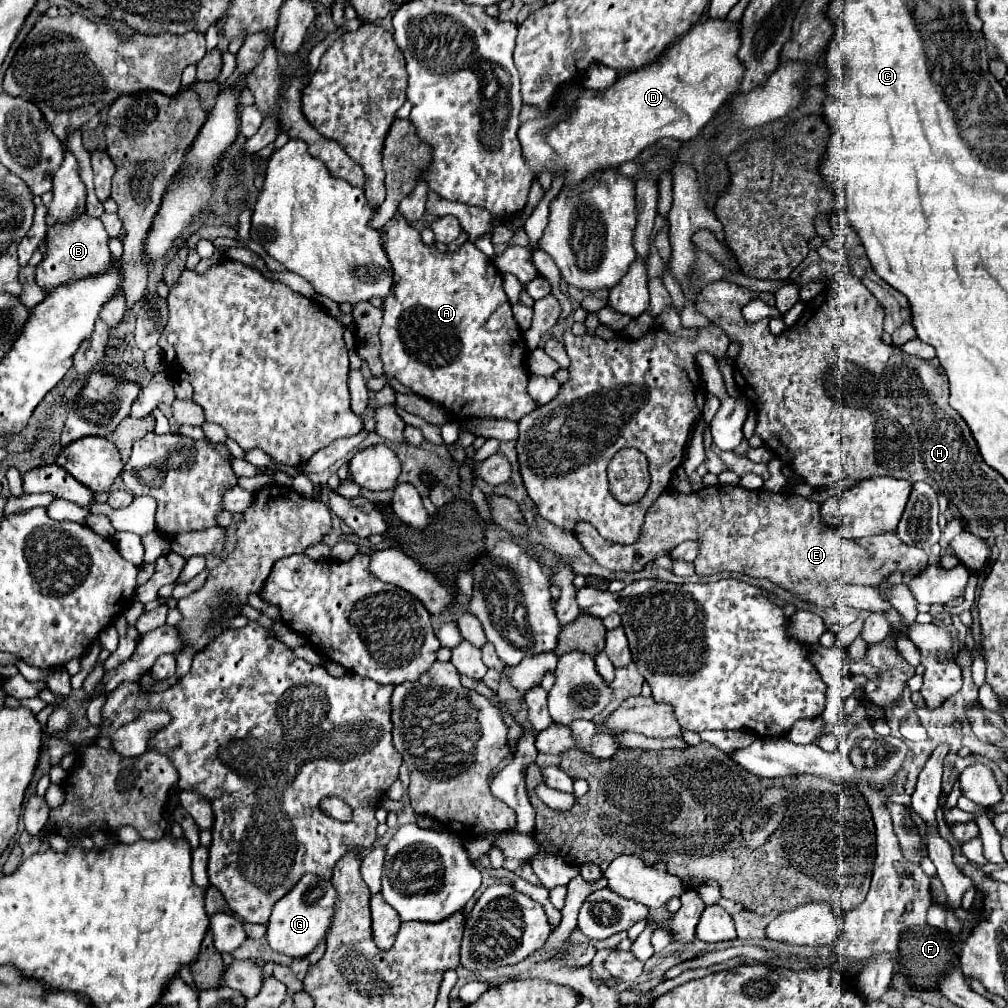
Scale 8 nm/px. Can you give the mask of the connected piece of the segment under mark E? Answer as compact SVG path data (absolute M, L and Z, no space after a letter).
M723 484L691 494L661 494L647 510L641 538L631 546L621 546L601 538L589 522L577 522L575 536L585 552L609 570L627 570L627 558L633 562L633 550L657 550L657 556L661 556L685 540L701 540L701 550L695 558L695 572L699 576L711 576L727 570L743 572L755 578L771 578L781 588L819 606L833 604L837 600L839 586L879 586L891 572L917 576L927 568L927 554L919 548L903 544L897 534L843 540L835 530L821 524L819 504L809 498L787 492L749 491L741 486Z

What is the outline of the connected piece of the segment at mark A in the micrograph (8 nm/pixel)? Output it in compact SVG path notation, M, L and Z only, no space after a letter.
M393 218L383 228L383 248L393 266L395 288L383 302L381 360L385 372L397 378L415 394L441 404L455 420L493 416L519 422L537 408L527 394L529 374L523 366L523 338L511 314L511 304L501 286L501 272L473 242L465 242L457 252L439 252L425 246L419 232L405 218Z

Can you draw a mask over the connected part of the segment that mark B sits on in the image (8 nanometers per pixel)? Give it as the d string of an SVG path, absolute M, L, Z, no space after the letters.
M79 214L77 218L69 222L55 222L53 226L47 226L43 244L47 248L45 258L37 266L37 284L45 290L51 290L55 286L61 286L69 280L87 278L91 274L99 274L105 270L105 266L111 260L109 246L107 246L107 232L99 218L93 218L89 214Z

